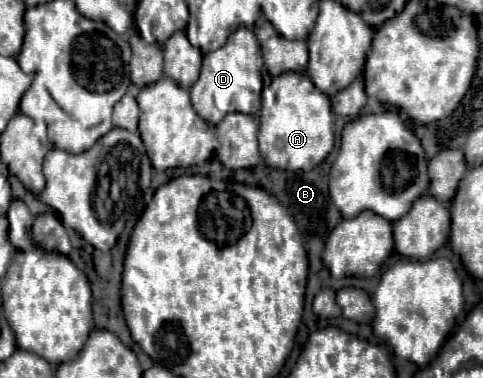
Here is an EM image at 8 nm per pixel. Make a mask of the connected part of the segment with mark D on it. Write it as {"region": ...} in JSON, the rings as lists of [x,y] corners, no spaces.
{"region":[[[240,26],[238,30],[234,30],[226,44],[214,52],[204,54],[204,64],[200,70],[200,78],[198,82],[190,88],[190,98],[192,98],[192,106],[196,110],[196,114],[206,120],[208,124],[218,124],[228,112],[242,112],[242,114],[258,114],[260,112],[260,92],[263,89],[262,76],[262,54],[260,54],[260,44],[254,36],[254,32],[246,26]]]}

